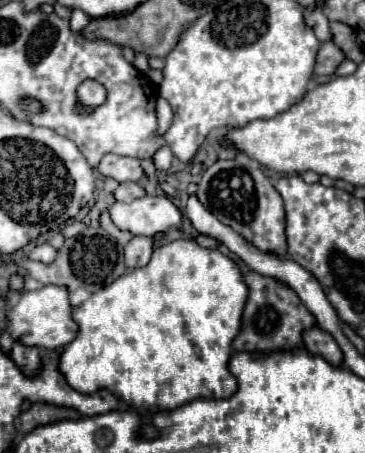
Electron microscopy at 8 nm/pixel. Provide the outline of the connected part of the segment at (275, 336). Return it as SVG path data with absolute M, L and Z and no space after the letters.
M248 271L244 281L250 289L248 303L244 309L244 323L242 333L234 339L234 351L260 351L260 353L274 353L278 349L288 351L294 347L302 347L302 333L304 329L316 327L314 315L304 307L300 297L282 281L274 277L264 277L256 271Z

